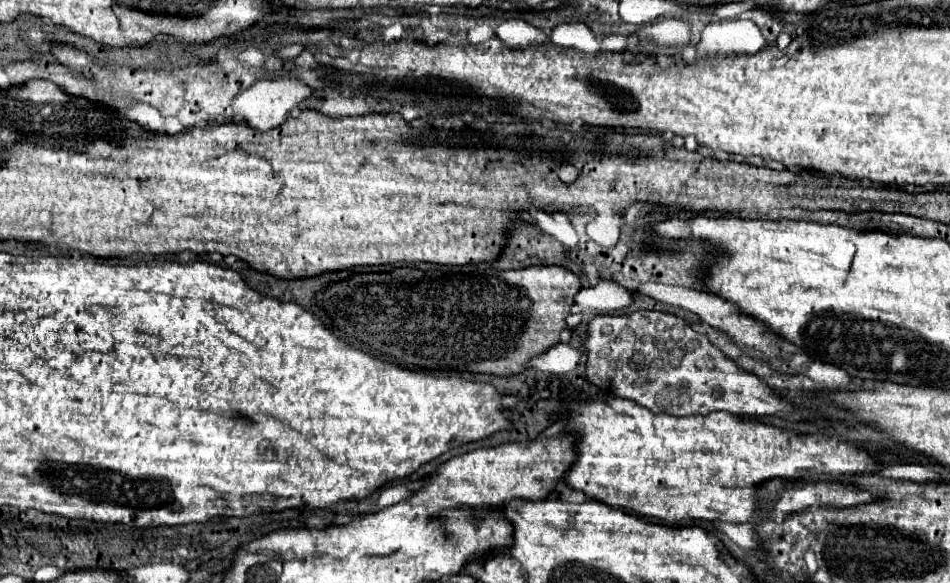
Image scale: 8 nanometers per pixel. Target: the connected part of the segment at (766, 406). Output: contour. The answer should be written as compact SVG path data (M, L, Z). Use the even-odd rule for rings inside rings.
M637 309L627 315L597 315L591 319L587 333L583 335L583 349L587 353L587 379L601 391L615 393L623 399L631 399L651 413L667 415L707 415L711 411L745 413L745 415L775 415L779 411L793 411L787 401L783 401L771 387L767 387L757 375L739 369L731 359L727 359L719 349L715 349L709 339L695 333L681 317L661 311Z

